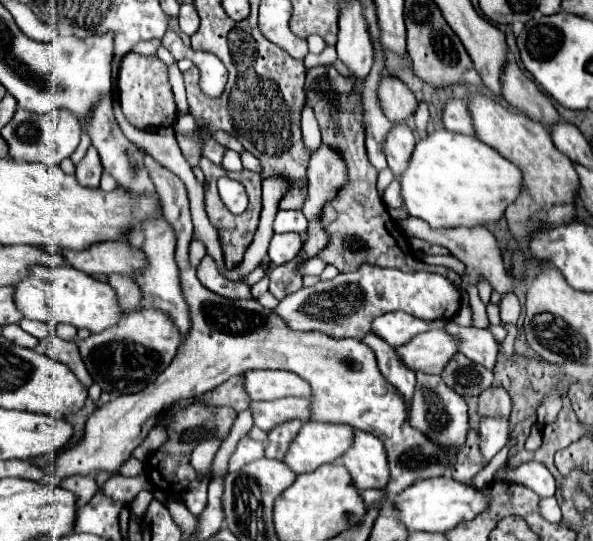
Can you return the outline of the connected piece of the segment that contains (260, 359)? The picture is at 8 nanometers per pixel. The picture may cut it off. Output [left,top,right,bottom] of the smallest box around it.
[54,154,454,494]

